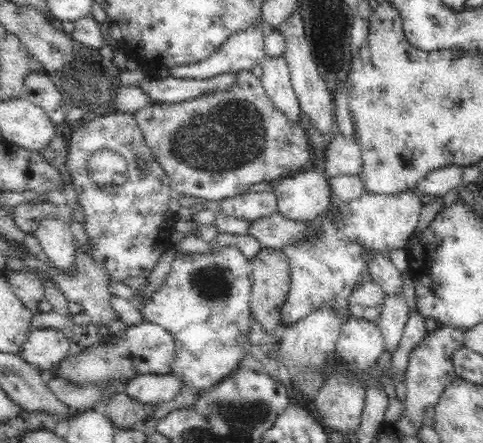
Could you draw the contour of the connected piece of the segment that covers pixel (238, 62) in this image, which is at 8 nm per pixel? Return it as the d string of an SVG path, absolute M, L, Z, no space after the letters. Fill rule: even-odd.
M259 24L230 34L210 57L168 68L168 73L175 78L205 80L220 74L251 70L265 56L264 31Z

